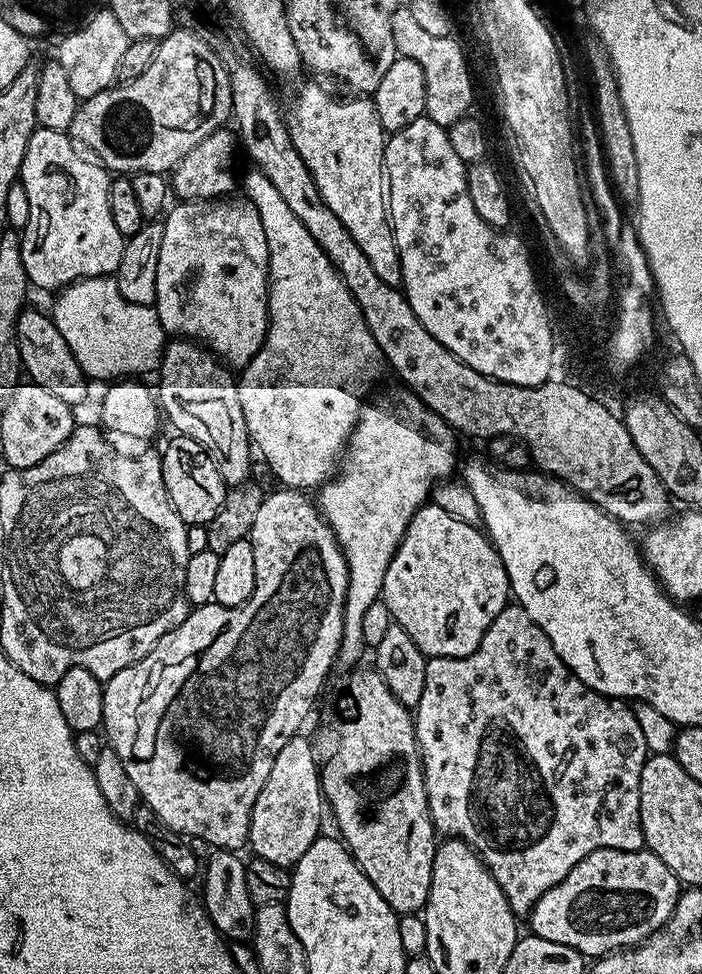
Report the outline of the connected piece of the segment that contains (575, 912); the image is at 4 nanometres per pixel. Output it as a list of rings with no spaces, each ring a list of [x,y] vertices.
[[[599,848],[590,853],[558,886],[546,890],[532,908],[531,935],[577,948],[586,958],[627,949],[659,932],[672,916],[682,891],[680,880],[652,852]]]

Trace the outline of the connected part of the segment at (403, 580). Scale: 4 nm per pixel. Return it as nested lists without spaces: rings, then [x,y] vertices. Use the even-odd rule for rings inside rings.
[[[429,502],[423,504],[416,511],[414,516],[410,518],[410,524],[406,526],[404,541],[398,546],[398,550],[386,570],[382,599],[384,605],[390,610],[394,623],[402,626],[402,630],[406,630],[406,634],[410,634],[410,638],[414,638],[414,646],[418,646],[418,650],[422,650],[425,657],[469,656],[471,652],[478,650],[478,646],[482,642],[490,622],[494,622],[494,618],[498,618],[500,611],[510,603],[510,589],[508,587],[506,566],[502,562],[502,558],[496,553],[496,547],[493,546],[487,535],[477,525],[458,522],[458,518],[453,518],[451,514],[446,514],[446,510],[442,510],[442,506]]]

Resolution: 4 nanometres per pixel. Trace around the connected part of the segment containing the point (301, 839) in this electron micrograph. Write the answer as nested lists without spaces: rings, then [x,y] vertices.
[[[298,734],[278,750],[266,786],[262,786],[254,802],[247,843],[247,847],[252,848],[251,855],[257,860],[274,862],[274,866],[291,869],[321,835],[320,815],[325,815],[325,812],[317,749],[304,734]]]

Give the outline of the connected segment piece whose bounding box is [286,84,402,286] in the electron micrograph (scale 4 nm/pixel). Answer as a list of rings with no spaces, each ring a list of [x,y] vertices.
[[[316,84],[302,85],[288,114],[286,110],[288,134],[294,142],[294,150],[298,150],[306,170],[312,175],[318,194],[334,212],[334,218],[342,222],[350,238],[358,244],[358,250],[366,254],[374,274],[378,274],[382,282],[396,286],[400,284],[402,272],[386,203],[386,133],[371,99],[348,99],[352,100],[335,100]]]

